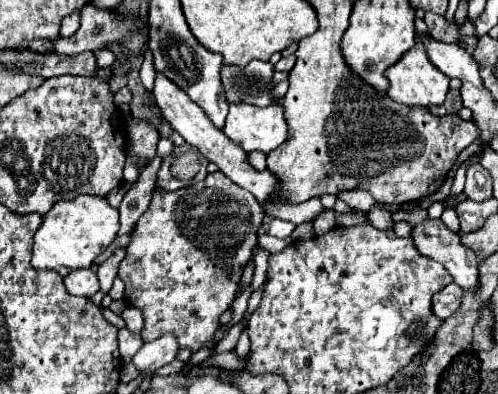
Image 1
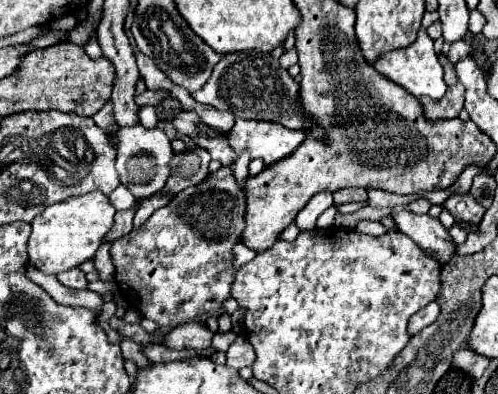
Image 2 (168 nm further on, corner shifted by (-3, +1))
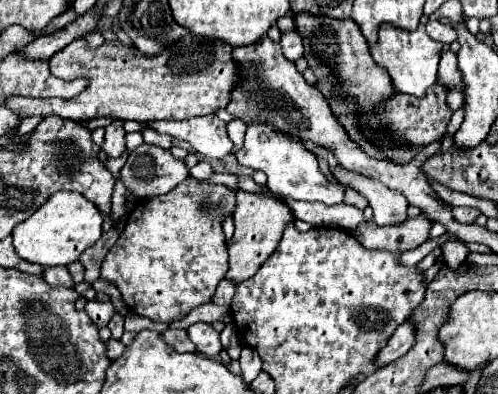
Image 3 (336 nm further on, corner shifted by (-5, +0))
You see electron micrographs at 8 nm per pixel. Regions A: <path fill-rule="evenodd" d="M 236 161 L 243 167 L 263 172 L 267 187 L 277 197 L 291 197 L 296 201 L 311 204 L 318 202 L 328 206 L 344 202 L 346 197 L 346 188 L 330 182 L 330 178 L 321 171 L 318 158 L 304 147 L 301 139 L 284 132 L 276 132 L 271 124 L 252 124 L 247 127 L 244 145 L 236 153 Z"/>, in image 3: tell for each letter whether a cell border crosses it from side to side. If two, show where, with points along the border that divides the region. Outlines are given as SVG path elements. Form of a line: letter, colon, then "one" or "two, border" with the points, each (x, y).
A: one

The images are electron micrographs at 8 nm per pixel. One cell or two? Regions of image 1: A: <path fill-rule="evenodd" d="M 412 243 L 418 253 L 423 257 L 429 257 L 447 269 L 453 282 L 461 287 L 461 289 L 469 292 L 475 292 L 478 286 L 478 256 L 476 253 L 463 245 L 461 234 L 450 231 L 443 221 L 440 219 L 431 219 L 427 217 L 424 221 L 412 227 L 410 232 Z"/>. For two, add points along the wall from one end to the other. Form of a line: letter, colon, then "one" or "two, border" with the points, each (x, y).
A: one

